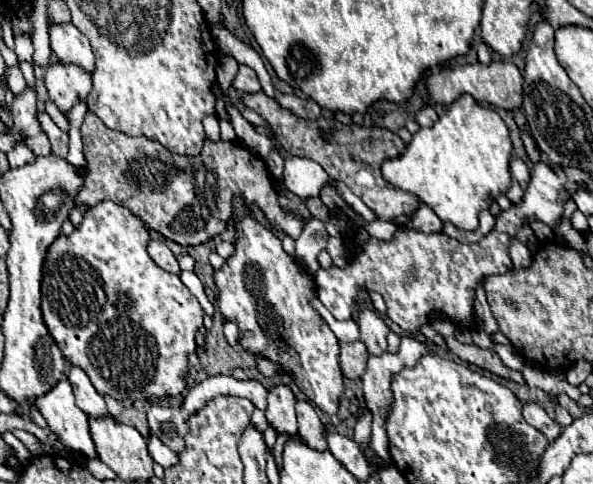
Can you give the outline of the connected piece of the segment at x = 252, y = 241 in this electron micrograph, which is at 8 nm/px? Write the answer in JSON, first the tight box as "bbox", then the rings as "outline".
{"bbox":[214,197,342,415],"outline":[[[234,197],[234,217],[238,219],[236,229],[236,253],[226,259],[226,263],[214,271],[218,285],[218,311],[224,319],[232,319],[240,329],[240,343],[254,353],[260,353],[290,373],[300,387],[300,391],[316,403],[328,415],[338,411],[338,395],[342,393],[342,373],[338,367],[338,339],[324,323],[324,319],[312,309],[310,299],[316,297],[316,285],[312,275],[308,275],[288,253],[282,249],[278,235],[254,219],[246,217],[248,209],[240,197]]]}

